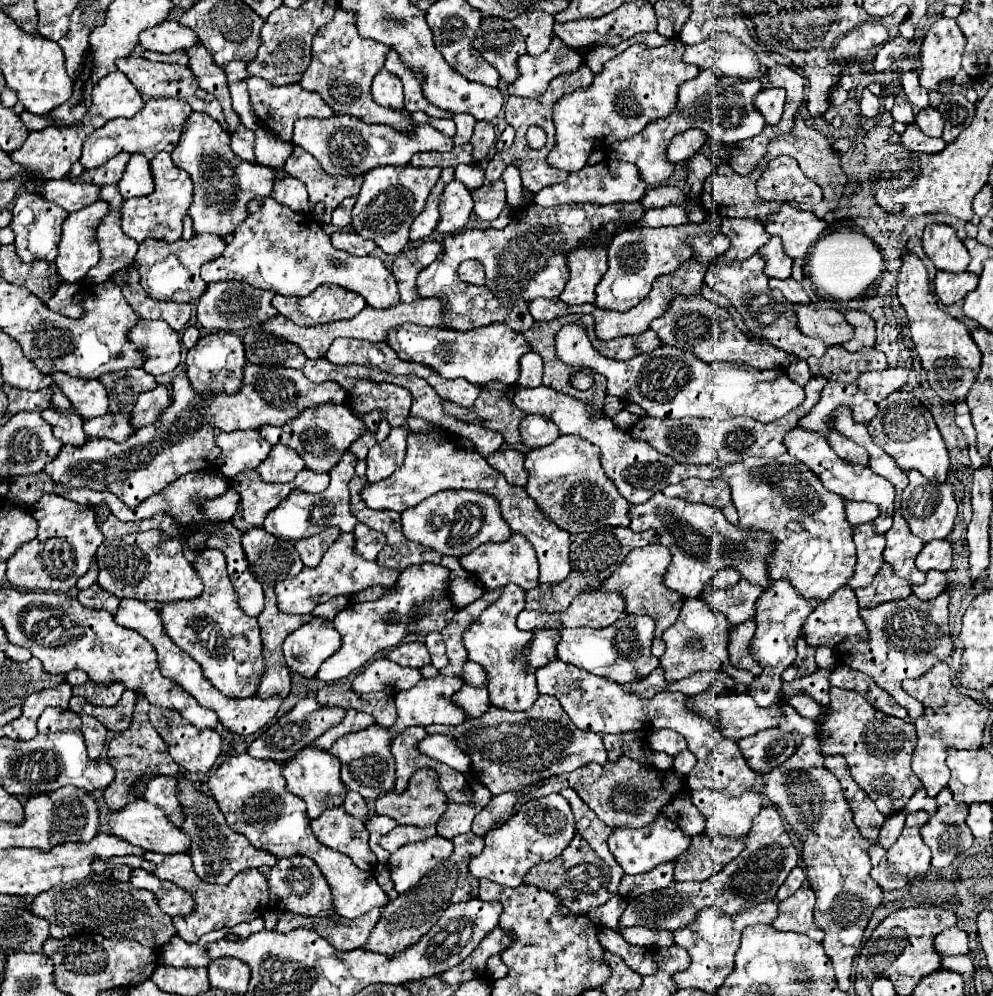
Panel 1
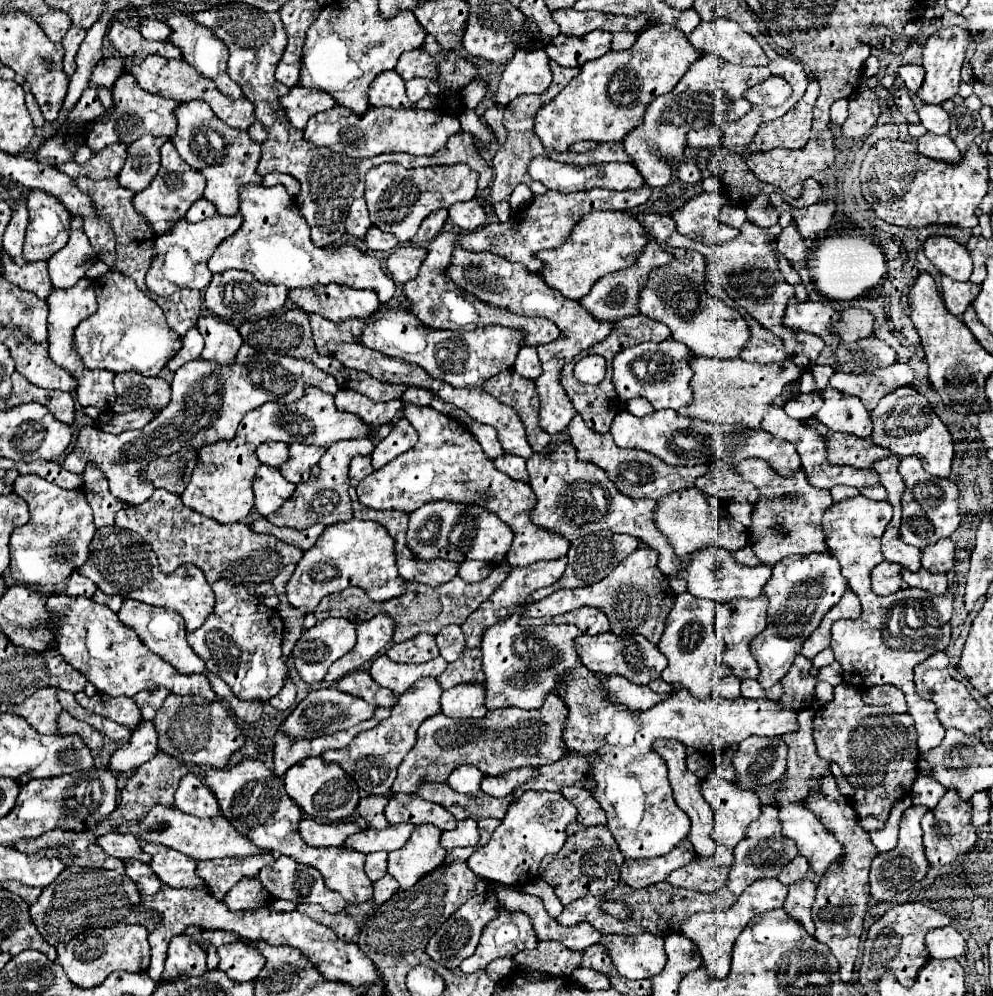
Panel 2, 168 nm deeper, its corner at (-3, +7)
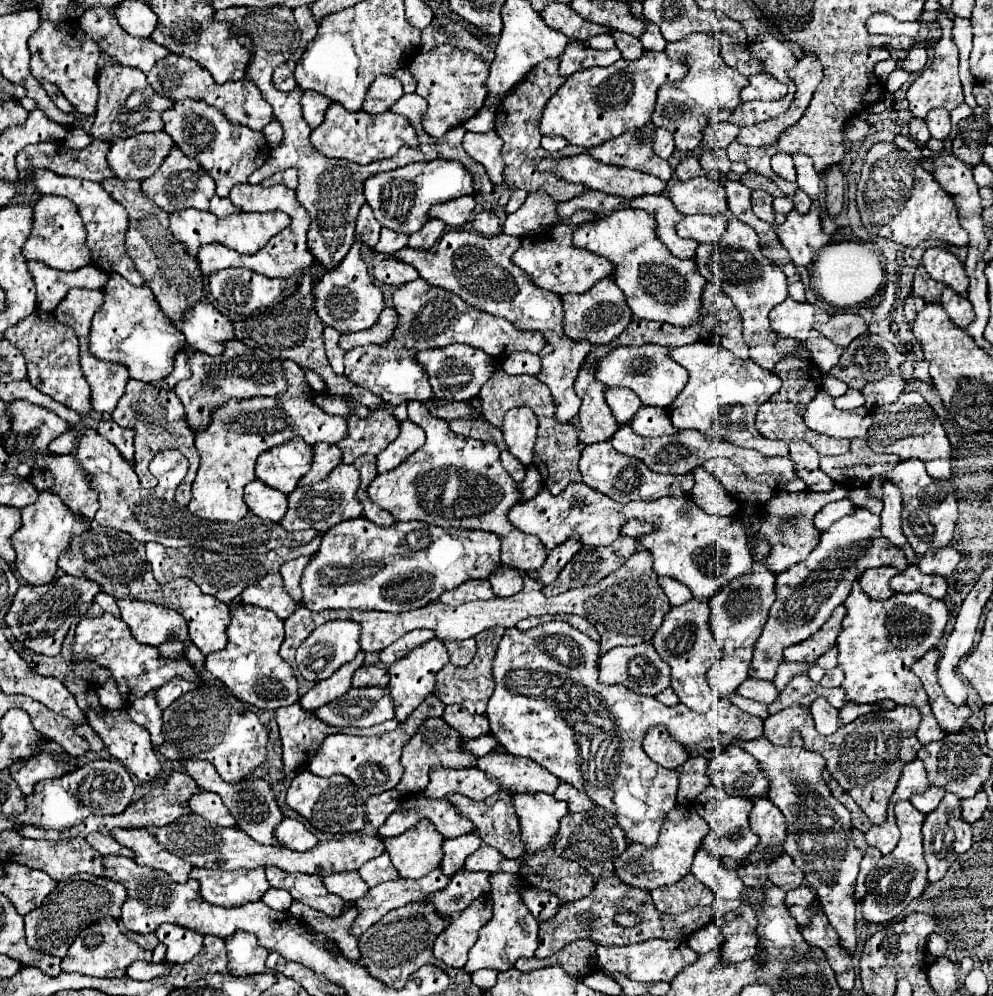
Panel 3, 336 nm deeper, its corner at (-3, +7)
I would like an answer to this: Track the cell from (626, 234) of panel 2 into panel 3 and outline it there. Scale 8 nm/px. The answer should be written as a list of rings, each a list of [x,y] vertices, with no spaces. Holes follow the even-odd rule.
[[[562,223],[554,227],[554,231],[540,231],[536,235],[524,237],[520,249],[514,253],[514,263],[520,269],[524,269],[530,275],[530,279],[542,289],[554,291],[558,295],[586,293],[596,281],[610,277],[614,273],[614,263],[610,263],[602,255],[572,245],[572,235],[576,227],[580,225]]]

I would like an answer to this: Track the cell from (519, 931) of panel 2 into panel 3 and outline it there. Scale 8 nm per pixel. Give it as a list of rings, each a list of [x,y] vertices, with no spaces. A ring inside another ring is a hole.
[[[492,875],[492,903],[494,903],[494,915],[492,919],[480,929],[480,937],[476,945],[468,953],[468,961],[464,965],[466,973],[474,973],[478,969],[496,969],[496,971],[506,971],[514,967],[516,959],[520,957],[534,957],[534,951],[538,947],[538,921],[534,915],[528,911],[524,905],[522,897],[516,893],[518,883],[522,879],[518,875]]]

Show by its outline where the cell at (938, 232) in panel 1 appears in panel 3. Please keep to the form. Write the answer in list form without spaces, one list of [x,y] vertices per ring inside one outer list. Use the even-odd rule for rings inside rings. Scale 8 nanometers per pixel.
[[[930,247],[922,257],[924,269],[930,273],[932,279],[952,287],[956,293],[964,293],[968,287],[968,275],[964,263],[952,255],[944,247]]]

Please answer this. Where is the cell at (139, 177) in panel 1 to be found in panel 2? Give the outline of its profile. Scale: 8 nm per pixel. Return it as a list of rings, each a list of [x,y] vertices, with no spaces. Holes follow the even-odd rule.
[[[144,135],[128,145],[126,163],[118,175],[122,187],[130,187],[134,193],[138,193],[150,185],[160,167],[160,147],[166,141],[166,137]]]

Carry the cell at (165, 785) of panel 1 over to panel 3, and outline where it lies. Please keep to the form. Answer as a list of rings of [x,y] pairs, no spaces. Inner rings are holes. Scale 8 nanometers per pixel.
[[[196,791],[192,797],[190,797],[190,803],[188,803],[190,811],[196,813],[196,815],[202,815],[204,819],[220,825],[220,827],[236,827],[236,819],[228,813],[226,805],[222,803],[220,795],[212,793],[212,791]]]

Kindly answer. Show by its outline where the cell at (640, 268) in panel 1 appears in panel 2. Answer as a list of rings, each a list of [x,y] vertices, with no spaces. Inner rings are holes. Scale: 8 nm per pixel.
[[[648,239],[648,245],[646,249],[642,251],[638,263],[630,269],[624,269],[624,271],[618,271],[614,275],[604,275],[590,291],[590,295],[586,295],[580,305],[598,321],[610,321],[610,323],[616,323],[624,317],[630,317],[630,315],[638,315],[638,293],[642,289],[642,285],[646,283],[648,279],[648,273],[652,267],[664,267],[666,263],[670,263],[672,255],[670,253],[664,253],[658,243],[654,239]]]

